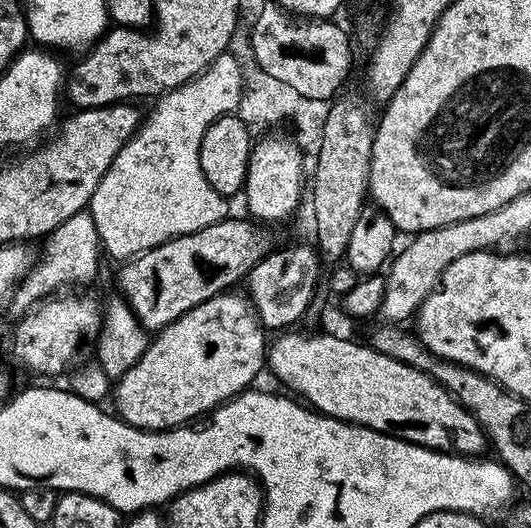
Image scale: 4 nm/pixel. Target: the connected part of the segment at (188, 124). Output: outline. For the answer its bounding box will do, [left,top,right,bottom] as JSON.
[88,52,243,262]

